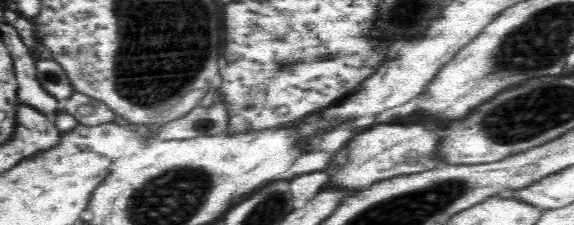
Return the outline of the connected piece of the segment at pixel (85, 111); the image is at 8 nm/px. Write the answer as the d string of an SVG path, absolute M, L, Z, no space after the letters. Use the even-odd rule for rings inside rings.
M77 91L61 102L61 110L73 115L79 124L85 126L113 123L116 115L105 103Z

